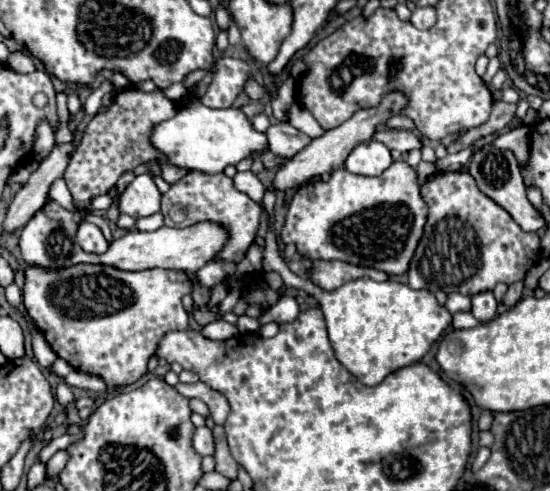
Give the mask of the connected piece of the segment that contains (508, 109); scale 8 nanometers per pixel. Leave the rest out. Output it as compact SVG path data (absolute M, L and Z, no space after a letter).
M496 102L496 108L494 108L494 112L492 112L492 118L490 118L490 122L486 122L482 128L476 128L476 140L480 138L480 136L484 136L484 134L496 134L498 130L502 130L506 124L510 124L512 122L512 118L514 118L514 112L516 112L516 104L498 104Z

